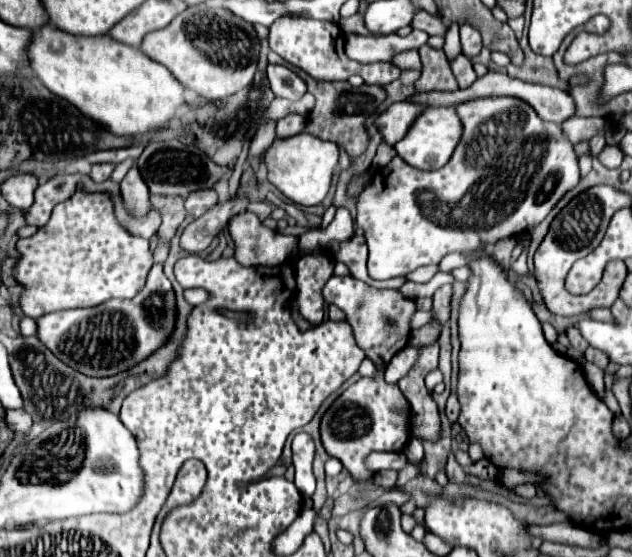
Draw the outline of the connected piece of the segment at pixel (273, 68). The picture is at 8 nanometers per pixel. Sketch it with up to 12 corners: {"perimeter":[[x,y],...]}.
{"perimeter":[[267,66],[271,90],[279,98],[301,100],[307,84],[291,68]]}

